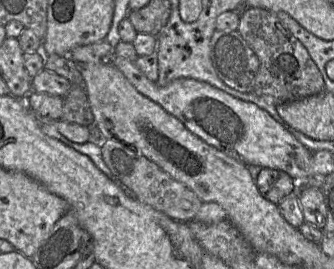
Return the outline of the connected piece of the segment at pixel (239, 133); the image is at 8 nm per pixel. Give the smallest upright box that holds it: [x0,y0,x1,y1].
[112,48,313,182]

